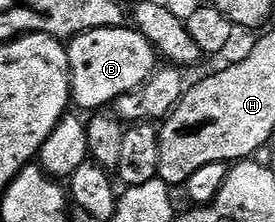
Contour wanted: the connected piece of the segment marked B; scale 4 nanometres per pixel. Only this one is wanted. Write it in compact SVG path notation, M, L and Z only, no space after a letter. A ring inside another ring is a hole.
M129 25L104 27L74 35L68 40L67 50L71 103L74 108L82 107L88 113L100 112L113 104L120 95L143 86L159 63L159 56L147 37Z

